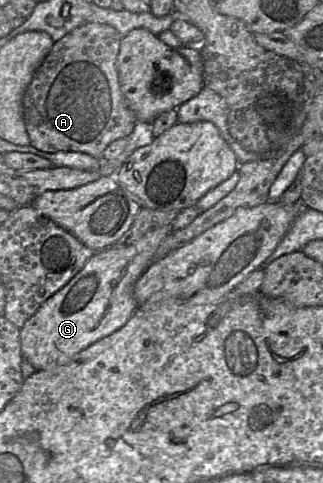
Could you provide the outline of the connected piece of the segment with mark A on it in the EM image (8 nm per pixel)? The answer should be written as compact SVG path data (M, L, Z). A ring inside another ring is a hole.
M89 22L54 42L23 97L24 121L31 146L48 153L81 152L102 160L103 152L111 142L132 133L137 118L123 95L116 67L122 37L110 25Z

